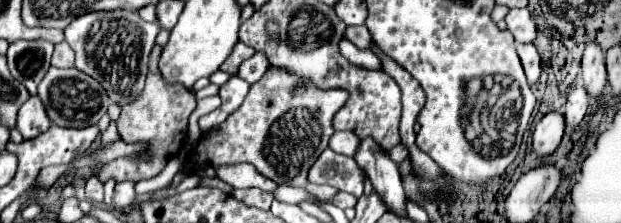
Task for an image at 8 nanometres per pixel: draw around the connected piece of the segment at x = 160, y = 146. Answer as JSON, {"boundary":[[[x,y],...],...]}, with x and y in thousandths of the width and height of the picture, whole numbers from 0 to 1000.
{"boundary":[[[251,202],[240,251],[232,408],[219,435],[219,453],[196,480],[196,507],[187,543],[190,596],[203,641],[235,641],[235,668],[174,731],[158,776],[164,812],[171,812],[174,794],[184,794],[187,812],[225,812],[225,803],[251,794],[271,740],[271,722],[290,677],[290,659],[303,605],[303,525],[316,480],[316,444],[312,444],[312,426],[303,417],[303,399],[296,381],[290,381],[290,372],[274,381],[261,345],[258,309],[254,309],[258,247],[261,247],[261,211]]]}

